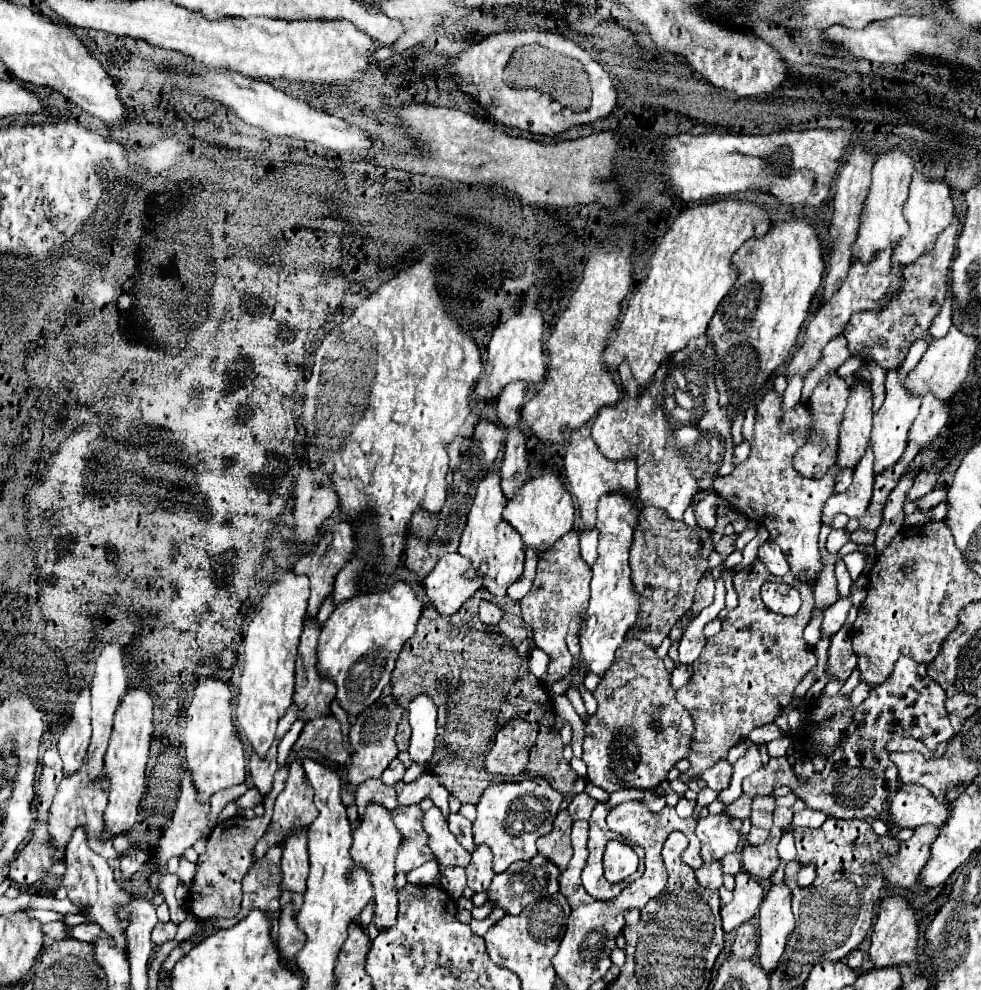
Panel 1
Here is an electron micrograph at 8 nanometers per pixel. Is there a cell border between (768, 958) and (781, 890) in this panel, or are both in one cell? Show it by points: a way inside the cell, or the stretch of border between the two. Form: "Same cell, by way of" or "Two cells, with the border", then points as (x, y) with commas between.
Same cell, by way of (774, 932)

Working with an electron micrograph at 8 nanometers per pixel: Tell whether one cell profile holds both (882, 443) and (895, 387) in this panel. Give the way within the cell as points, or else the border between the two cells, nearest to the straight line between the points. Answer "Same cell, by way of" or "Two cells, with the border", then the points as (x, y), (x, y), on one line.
Same cell, by way of (896, 415)

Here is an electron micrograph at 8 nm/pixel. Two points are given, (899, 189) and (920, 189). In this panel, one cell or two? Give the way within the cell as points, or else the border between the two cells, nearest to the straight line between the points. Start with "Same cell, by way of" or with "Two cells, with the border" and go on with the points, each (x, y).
Two cells, with the border (893, 247), (897, 246), (897, 243), (908, 233), (908, 221), (903, 213), (903, 209), (909, 196), (913, 173), (918, 166)

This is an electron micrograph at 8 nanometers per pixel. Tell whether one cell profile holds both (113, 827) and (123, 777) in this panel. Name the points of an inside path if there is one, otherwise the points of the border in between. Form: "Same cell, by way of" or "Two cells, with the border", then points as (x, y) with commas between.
Same cell, by way of (121, 803)

